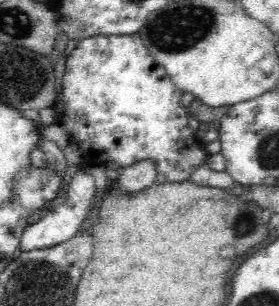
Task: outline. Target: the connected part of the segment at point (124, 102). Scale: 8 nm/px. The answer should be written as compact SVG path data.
M138 33L131 35L110 35L110 36L93 36L80 39L72 52L66 57L64 76L62 78L62 86L57 95L57 101L54 106L56 121L60 122L70 134L70 142L78 147L86 163L94 163L105 165L114 160L118 162L121 168L134 165L138 161L151 160L155 164L156 180L159 184L167 182L180 182L190 179L192 172L203 164L208 158L201 148L199 139L194 135L194 129L188 125L188 115L185 106L182 104L182 95L184 92L175 88L174 81L167 76L164 65L155 61L155 58L144 48L144 43L138 38Z

